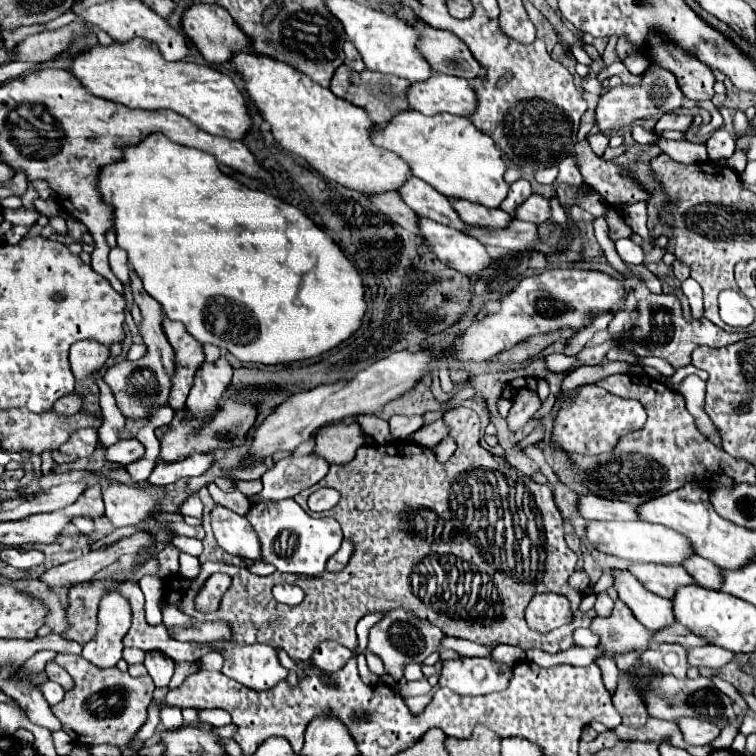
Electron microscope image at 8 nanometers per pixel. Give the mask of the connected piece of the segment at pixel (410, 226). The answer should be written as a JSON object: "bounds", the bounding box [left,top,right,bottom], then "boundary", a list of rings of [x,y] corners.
{"bounds":[369,193,421,235],"boundary":[[[381,193],[381,195],[373,195],[369,197],[371,203],[383,213],[387,215],[393,223],[401,225],[403,229],[411,231],[413,235],[421,235],[419,227],[417,227],[417,221],[419,221],[419,215],[405,205],[405,201],[401,199],[399,193]]]}

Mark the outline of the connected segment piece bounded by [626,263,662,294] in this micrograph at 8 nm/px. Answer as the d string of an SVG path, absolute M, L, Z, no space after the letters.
M627 264L627 267L633 271L636 275L639 275L648 287L648 289L655 294L662 293L662 285L658 281L660 281L655 274L650 272L643 264L641 265L631 265Z

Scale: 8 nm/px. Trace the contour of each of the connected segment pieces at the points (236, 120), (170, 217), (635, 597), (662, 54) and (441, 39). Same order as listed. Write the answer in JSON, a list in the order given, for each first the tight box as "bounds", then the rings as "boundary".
[{"bounds":[71,39,253,141],"boundary":[[[145,39],[113,43],[109,47],[97,45],[73,59],[71,73],[83,83],[83,87],[87,87],[87,91],[101,99],[145,111],[171,109],[193,121],[203,131],[231,141],[241,141],[253,125],[247,101],[229,75],[219,73],[209,65],[165,61],[159,49]]]},{"bounds":[99,133,367,365],"boundary":[[[155,133],[155,135],[149,135],[137,147],[127,147],[123,161],[111,163],[99,173],[99,191],[103,193],[103,199],[115,207],[117,245],[129,253],[129,265],[141,277],[145,291],[161,303],[163,311],[167,313],[167,317],[171,321],[181,321],[197,341],[217,345],[225,351],[229,351],[231,355],[235,355],[243,363],[277,365],[277,363],[293,363],[293,361],[319,357],[321,353],[327,353],[327,351],[335,349],[337,345],[341,345],[345,339],[349,339],[361,327],[363,315],[367,311],[363,281],[361,281],[359,271],[343,255],[343,251],[337,247],[337,243],[333,239],[329,239],[329,235],[325,235],[297,207],[287,205],[269,193],[251,191],[245,185],[241,185],[239,181],[221,173],[213,155],[199,151],[199,149],[189,149],[189,147],[177,145],[177,143],[169,141],[165,135]]]},{"bounds":[613,571,675,633],"boundary":[[[613,571],[613,575],[615,575],[615,587],[619,599],[629,605],[633,615],[647,629],[657,633],[675,623],[673,603],[669,599],[661,599],[659,595],[653,595],[629,571]]]},{"bounds":[649,39,713,99],"boundary":[[[653,39],[653,47],[649,47],[649,53],[655,63],[675,73],[679,87],[687,99],[713,99],[713,71],[699,59],[693,59],[689,51],[681,51],[679,47],[673,47],[673,43],[665,43],[665,39]]]},{"bounds":[413,23,485,79],"boundary":[[[413,23],[413,27],[421,33],[417,47],[433,71],[465,79],[485,77],[485,69],[473,59],[471,51],[457,35],[429,27],[427,23]]]}]

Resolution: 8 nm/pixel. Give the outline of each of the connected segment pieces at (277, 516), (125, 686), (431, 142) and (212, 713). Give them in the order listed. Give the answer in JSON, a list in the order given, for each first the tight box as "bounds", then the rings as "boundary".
[{"bounds":[247,499,343,575],"boundary":[[[293,499],[253,503],[247,519],[259,535],[263,561],[275,565],[283,573],[317,575],[325,571],[327,559],[339,549],[343,541],[341,527],[333,517],[309,517]]]},{"bounds":[53,655,153,749],"boundary":[[[57,655],[55,663],[65,667],[75,681],[75,689],[69,691],[65,699],[53,707],[53,715],[61,721],[61,729],[73,739],[75,745],[81,747],[109,743],[125,749],[147,721],[147,707],[153,699],[151,677],[131,677],[117,667],[97,669],[79,655]]]},{"bounds":[373,109,509,209],"boundary":[[[409,109],[409,111],[401,111],[399,115],[395,115],[395,119],[385,125],[385,129],[375,131],[373,143],[377,147],[383,147],[383,149],[399,155],[403,161],[409,163],[411,173],[415,177],[423,179],[425,183],[429,183],[431,187],[435,187],[439,193],[443,193],[449,199],[465,199],[471,203],[485,205],[489,209],[497,209],[503,203],[503,199],[507,197],[509,185],[503,179],[503,175],[507,171],[505,155],[501,149],[495,147],[493,139],[487,137],[485,133],[481,133],[469,119],[463,119],[463,117],[457,117],[451,113],[427,117],[427,115],[421,115],[419,111]]]},{"bounds":[198,709,231,727],"boundary":[[[202,709],[198,721],[209,723],[215,727],[222,727],[231,723],[231,716],[223,709]]]}]

